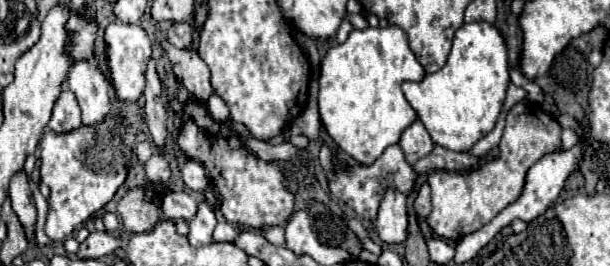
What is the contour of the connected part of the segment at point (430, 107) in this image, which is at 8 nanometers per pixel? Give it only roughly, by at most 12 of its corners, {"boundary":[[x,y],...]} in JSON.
{"boundary":[[467,23],[445,67],[403,93],[435,145],[469,151],[495,127],[509,61]]}

